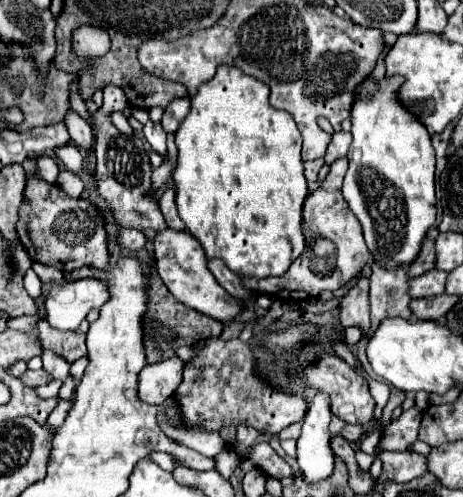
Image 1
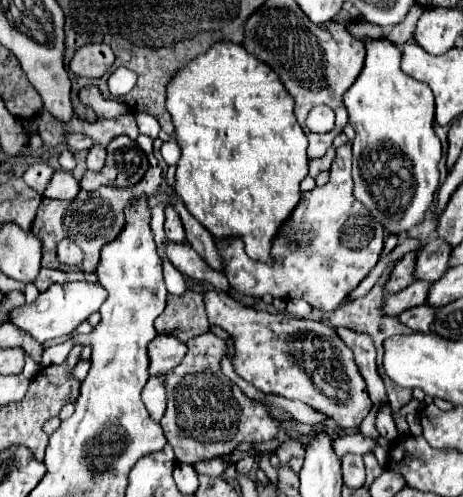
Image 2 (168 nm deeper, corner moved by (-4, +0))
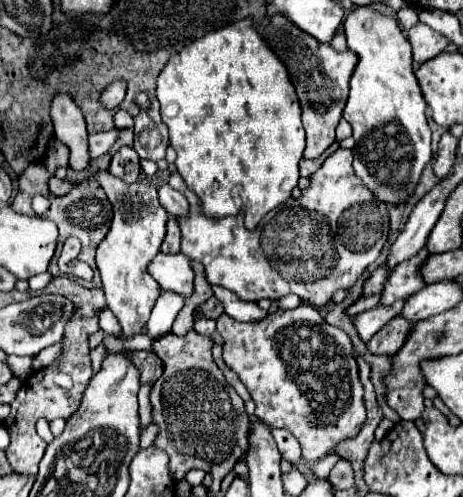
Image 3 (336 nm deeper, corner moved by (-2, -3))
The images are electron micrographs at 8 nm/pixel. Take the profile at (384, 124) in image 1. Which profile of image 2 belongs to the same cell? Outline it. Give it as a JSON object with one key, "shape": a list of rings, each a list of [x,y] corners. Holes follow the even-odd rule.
{"shape":[[[364,38],[364,44],[364,68],[344,94],[344,106],[356,132],[356,138],[352,140],[354,196],[372,212],[378,222],[386,226],[386,232],[408,232],[412,226],[422,222],[424,212],[430,208],[434,192],[438,190],[438,160],[442,156],[442,146],[432,128],[434,96],[424,82],[418,82],[402,72],[402,50],[388,38]]]}

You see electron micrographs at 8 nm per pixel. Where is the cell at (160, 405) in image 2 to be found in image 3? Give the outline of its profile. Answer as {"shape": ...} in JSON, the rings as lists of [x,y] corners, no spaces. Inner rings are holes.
{"shape":[[[150,423],[150,425],[142,431],[142,435],[140,435],[140,447],[146,449],[148,445],[152,445],[154,439],[156,439],[156,435],[158,435],[158,431],[160,431],[160,427],[158,427],[156,423]]]}

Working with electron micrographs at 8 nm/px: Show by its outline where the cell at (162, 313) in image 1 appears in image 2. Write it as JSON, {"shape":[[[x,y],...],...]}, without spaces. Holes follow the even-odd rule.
{"shape":[[[188,290],[184,296],[168,296],[164,314],[156,320],[158,334],[174,334],[182,342],[210,330],[210,322],[204,308],[204,296],[196,290]]]}

